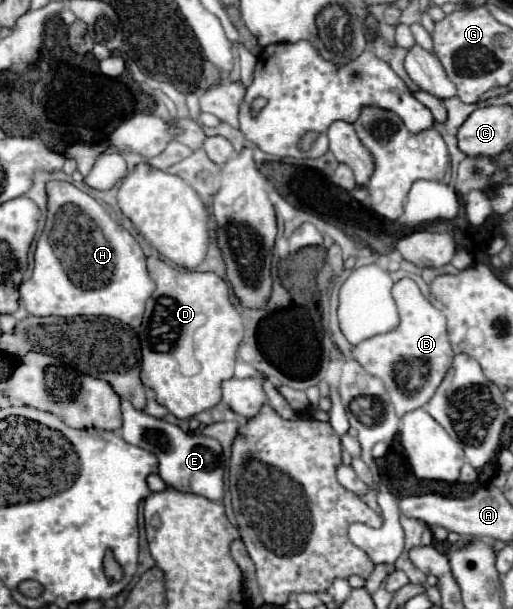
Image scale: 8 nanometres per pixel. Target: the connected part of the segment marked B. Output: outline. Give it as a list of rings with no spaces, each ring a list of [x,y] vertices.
[[[399,280],[393,286],[393,298],[401,316],[399,328],[357,344],[351,352],[351,358],[355,358],[369,374],[385,382],[397,416],[403,416],[405,412],[421,408],[431,400],[437,386],[445,378],[455,352],[447,340],[445,316],[433,308],[433,304],[419,292],[413,280]]]

